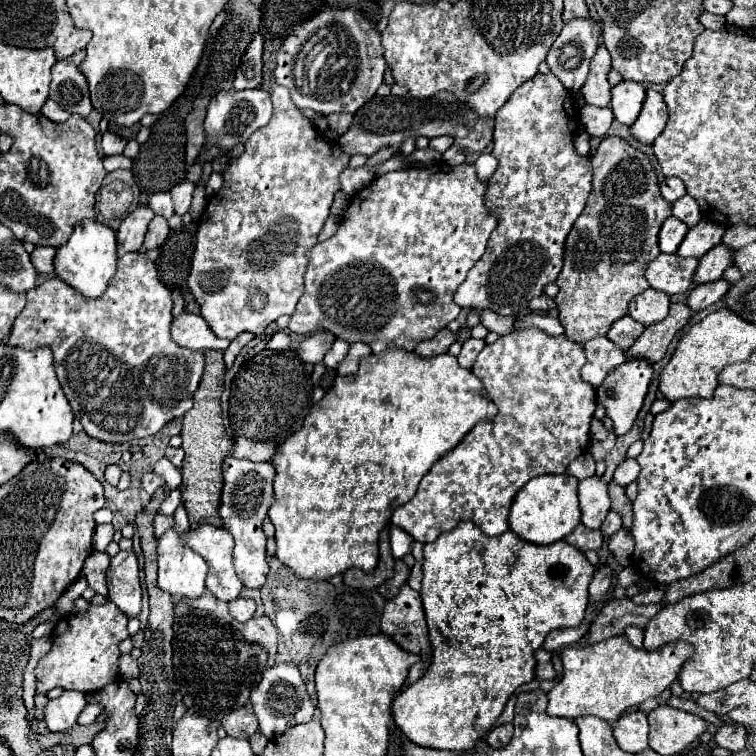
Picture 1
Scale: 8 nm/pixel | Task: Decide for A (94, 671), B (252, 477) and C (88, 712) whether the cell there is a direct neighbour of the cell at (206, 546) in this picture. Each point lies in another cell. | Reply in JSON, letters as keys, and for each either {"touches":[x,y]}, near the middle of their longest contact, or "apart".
{"A":"apart","B":{"touches":[232,555]},"C":"apart"}

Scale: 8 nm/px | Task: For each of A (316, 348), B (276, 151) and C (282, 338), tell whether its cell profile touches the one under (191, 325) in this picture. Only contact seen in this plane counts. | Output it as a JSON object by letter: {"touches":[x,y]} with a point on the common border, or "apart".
{"A":"apart","B":{"touches":[212,330]},"C":"apart"}

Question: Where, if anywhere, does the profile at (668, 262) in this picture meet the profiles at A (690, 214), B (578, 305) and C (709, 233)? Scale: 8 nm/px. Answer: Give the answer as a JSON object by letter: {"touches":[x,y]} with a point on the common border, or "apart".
{"A":"apart","B":{"touches":[647,267]},"C":{"touches":[686,257]}}

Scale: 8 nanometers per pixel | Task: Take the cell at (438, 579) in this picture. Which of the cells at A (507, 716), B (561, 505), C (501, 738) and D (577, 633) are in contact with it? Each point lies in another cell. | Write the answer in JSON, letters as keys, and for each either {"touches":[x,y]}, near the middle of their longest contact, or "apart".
{"A":{"touches":[503,709]},"B":{"touches":[533,542]},"C":{"touches":[488,732]},"D":{"touches":[560,628]}}

